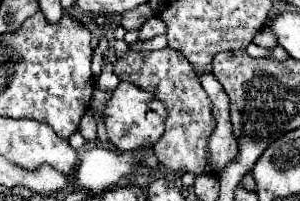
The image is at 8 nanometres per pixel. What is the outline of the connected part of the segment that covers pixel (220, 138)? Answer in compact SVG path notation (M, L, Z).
M202 74L200 82L212 102L212 116L216 120L216 128L208 136L208 164L212 168L212 174L220 174L228 164L236 160L238 140L232 132L228 94L222 90L222 84L212 74Z

